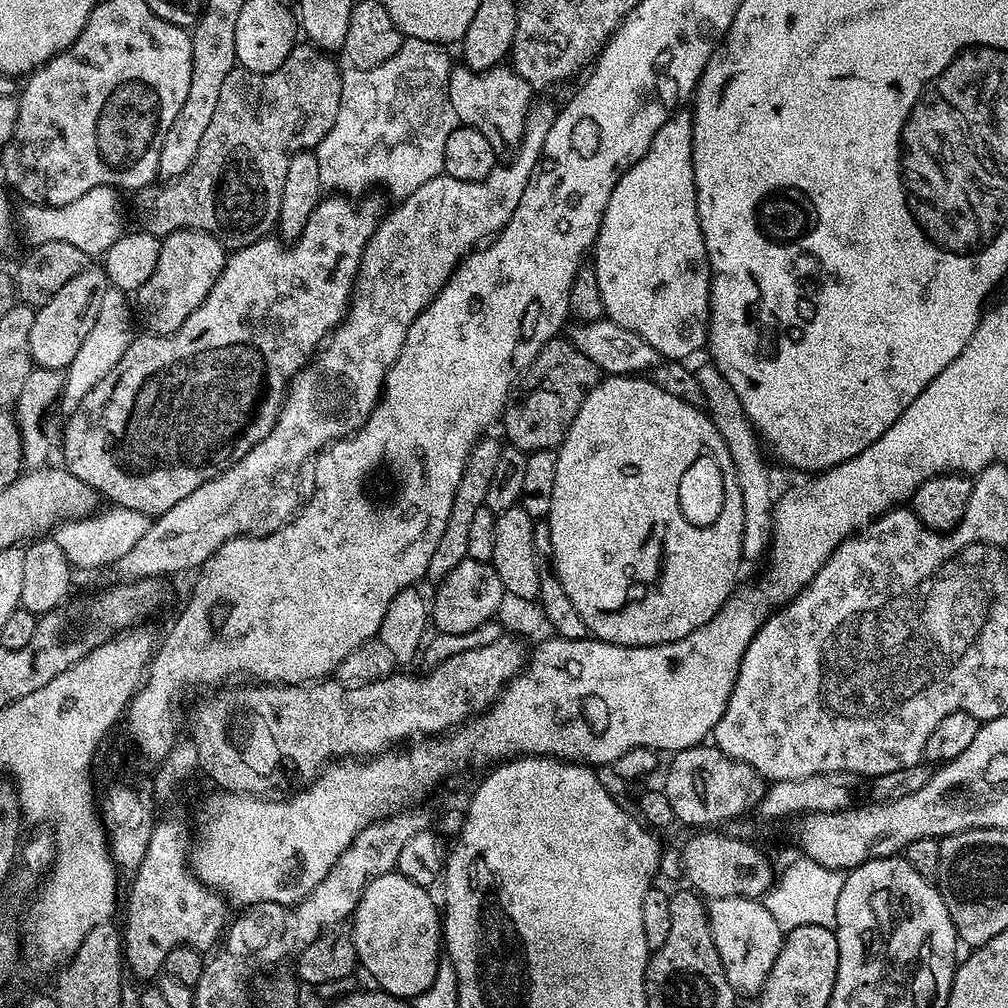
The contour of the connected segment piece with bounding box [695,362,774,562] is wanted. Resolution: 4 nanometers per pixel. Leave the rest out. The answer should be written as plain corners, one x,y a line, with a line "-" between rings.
704,362
701,368
695,369
695,373
698,378
698,386
702,388
708,416
718,430
718,434
722,434
722,438
726,442
726,450
730,450
730,462
734,462
734,470
738,478
738,490
742,490
742,561
750,562
750,560
760,559
763,561
772,534
774,491
772,492
772,480
768,477
768,468
764,465
764,458
760,454
760,452
762,453
761,445
758,443
758,437
752,423
748,420
748,415
742,410
742,402
738,402
738,394
734,394
734,386
730,386
730,382
726,382
726,378
722,378
720,371
711,362

